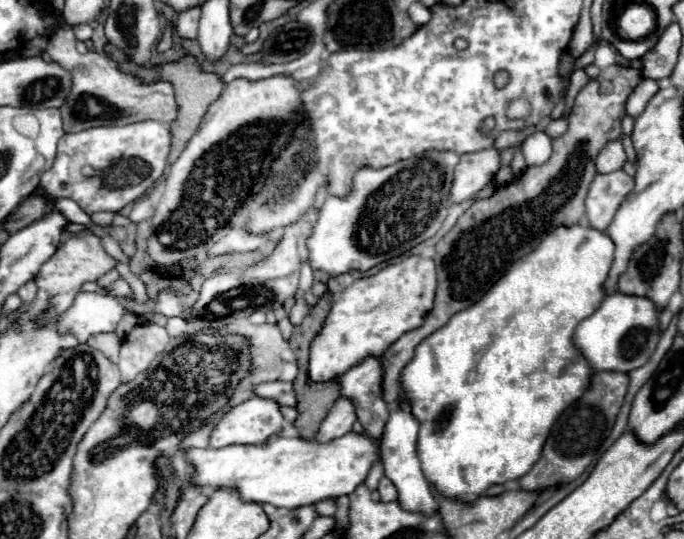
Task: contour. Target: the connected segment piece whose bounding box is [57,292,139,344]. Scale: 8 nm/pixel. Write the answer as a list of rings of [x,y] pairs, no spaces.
[[[79,292],[73,304],[59,316],[57,330],[61,334],[73,334],[81,344],[89,336],[99,332],[115,332],[119,320],[125,314],[139,314],[123,306],[115,296],[101,292]]]

